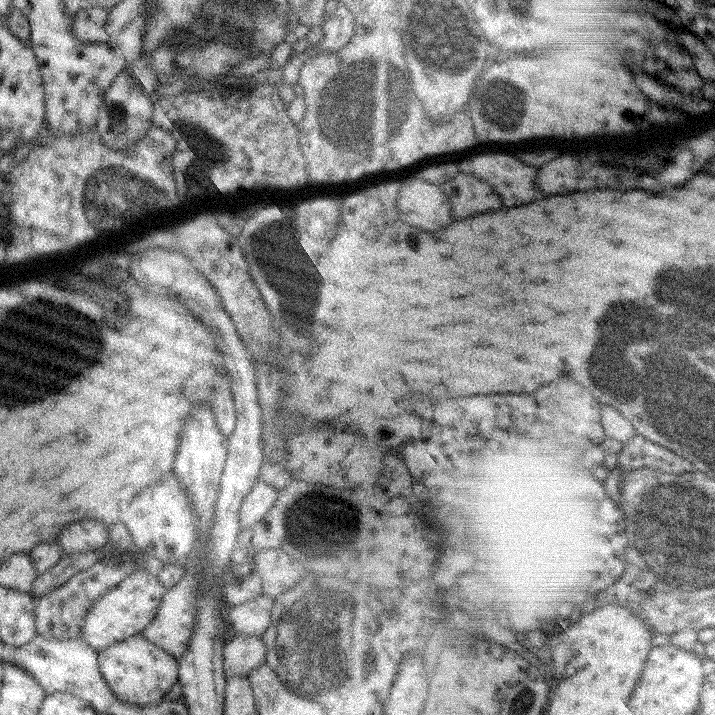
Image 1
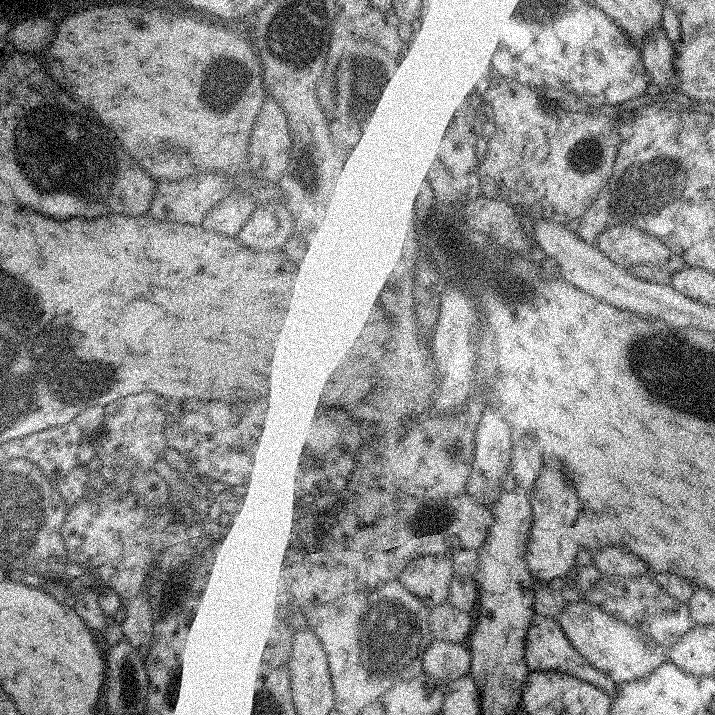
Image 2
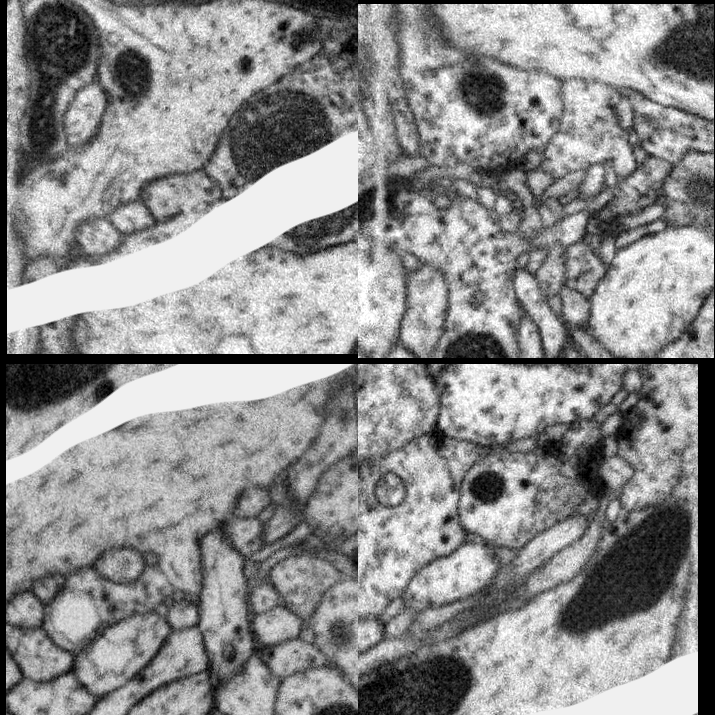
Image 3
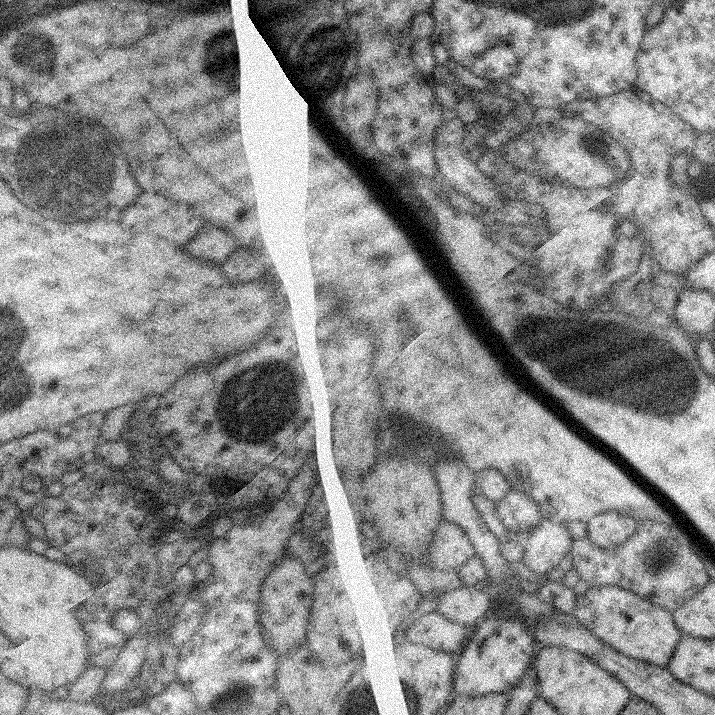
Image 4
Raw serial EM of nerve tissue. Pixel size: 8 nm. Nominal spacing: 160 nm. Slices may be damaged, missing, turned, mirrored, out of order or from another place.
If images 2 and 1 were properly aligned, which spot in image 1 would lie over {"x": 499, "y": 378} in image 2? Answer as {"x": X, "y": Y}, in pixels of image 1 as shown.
{"x": 268, "y": 368}

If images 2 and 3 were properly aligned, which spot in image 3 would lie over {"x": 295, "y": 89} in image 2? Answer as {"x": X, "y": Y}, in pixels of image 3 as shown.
{"x": 67, "y": 84}

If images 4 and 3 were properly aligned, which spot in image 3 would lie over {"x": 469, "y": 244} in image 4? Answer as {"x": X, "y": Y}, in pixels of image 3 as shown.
{"x": 578, "y": 574}

